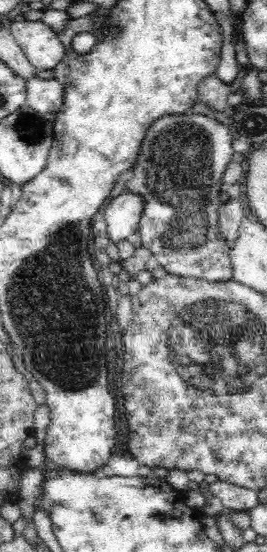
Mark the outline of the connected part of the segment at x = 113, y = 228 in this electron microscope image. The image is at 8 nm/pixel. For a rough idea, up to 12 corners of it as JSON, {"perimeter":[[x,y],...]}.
{"perimeter":[[122,192],[104,210],[111,242],[137,231],[145,200]]}

